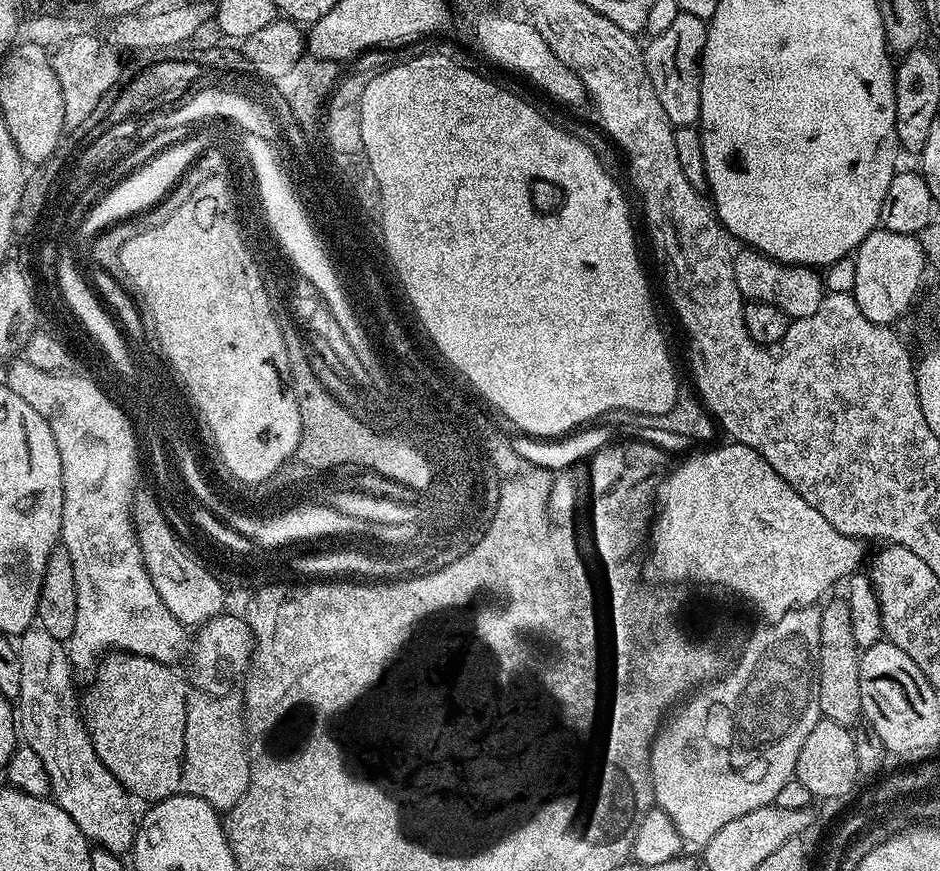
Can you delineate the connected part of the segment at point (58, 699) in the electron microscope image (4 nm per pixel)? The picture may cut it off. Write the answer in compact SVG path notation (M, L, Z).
M33 626L19 637L18 651L22 662L18 732L23 743L32 748L34 754L38 754L38 758L42 758L42 766L46 766L46 774L50 774L51 799L56 801L59 808L66 810L70 818L74 818L74 826L78 826L78 830L82 830L82 834L93 845L117 854L131 853L132 843L136 841L138 816L137 813L132 813L131 802L133 801L130 799L130 793L121 786L118 778L114 778L114 774L110 774L110 770L106 770L106 766L94 750L92 737L88 734L81 709L78 707L76 688L72 685L74 669L68 660L67 647L58 638L50 638L50 634L46 634L43 628Z

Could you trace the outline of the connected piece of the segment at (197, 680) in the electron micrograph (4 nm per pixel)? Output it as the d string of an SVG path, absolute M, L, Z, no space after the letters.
M221 614L213 620L207 620L205 624L199 625L194 643L190 648L190 660L192 656L191 683L201 688L211 696L222 696L229 691L228 688L236 679L249 671L254 660L254 633L247 619L243 615L228 616Z

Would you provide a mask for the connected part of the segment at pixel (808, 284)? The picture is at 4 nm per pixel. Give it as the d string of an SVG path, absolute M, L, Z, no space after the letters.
M747 246L733 251L734 282L738 282L738 290L745 301L757 300L781 308L792 320L801 320L818 306L822 306L826 289L821 273L814 268L804 268L800 264L779 264L766 254Z

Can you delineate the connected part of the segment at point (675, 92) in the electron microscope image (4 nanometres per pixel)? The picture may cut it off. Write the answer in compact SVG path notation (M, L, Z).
M680 12L674 23L662 34L651 37L644 48L646 74L650 74L650 86L666 110L666 118L676 128L693 127L700 119L702 90L700 89L700 59L708 41L708 25L694 14Z

